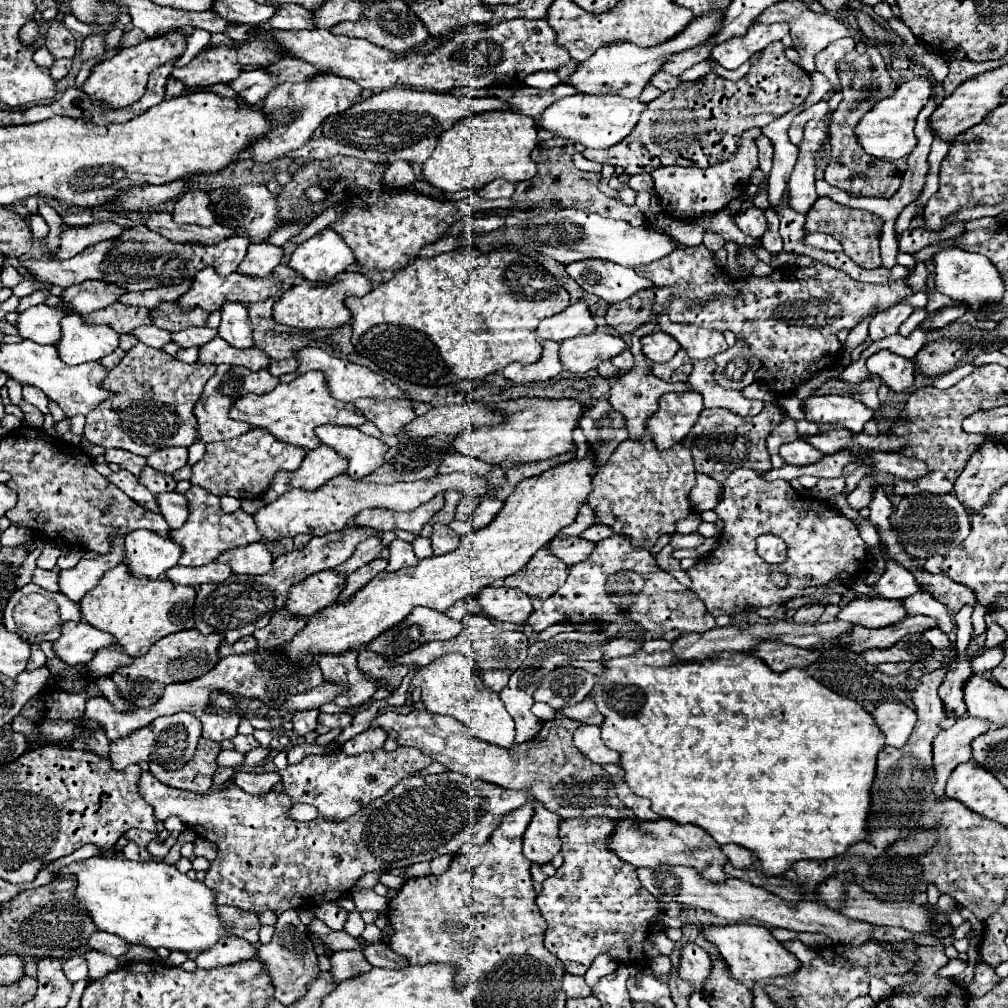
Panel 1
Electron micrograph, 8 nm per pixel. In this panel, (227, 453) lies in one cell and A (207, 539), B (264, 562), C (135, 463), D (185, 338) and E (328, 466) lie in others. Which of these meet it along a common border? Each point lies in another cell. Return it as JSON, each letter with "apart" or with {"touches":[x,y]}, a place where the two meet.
{"A":{"touches":[206,490]},"B":"apart","C":"apart","D":"apart","E":{"touches":[284,470]}}

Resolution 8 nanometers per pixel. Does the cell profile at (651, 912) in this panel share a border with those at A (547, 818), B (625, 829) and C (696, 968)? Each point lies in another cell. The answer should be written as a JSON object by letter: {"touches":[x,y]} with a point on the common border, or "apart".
{"A":{"touches":[559,837]},"B":{"touches":[614,852]},"C":"apart"}

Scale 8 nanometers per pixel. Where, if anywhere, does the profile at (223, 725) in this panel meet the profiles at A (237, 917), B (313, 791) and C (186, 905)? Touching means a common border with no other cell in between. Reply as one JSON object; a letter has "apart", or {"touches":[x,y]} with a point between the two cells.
{"A":"apart","B":"apart","C":"apart"}

